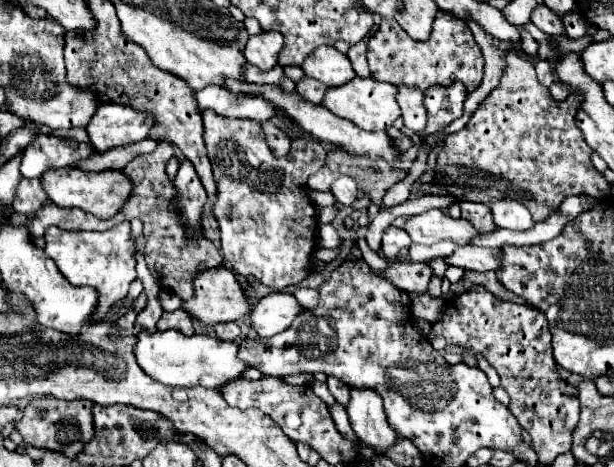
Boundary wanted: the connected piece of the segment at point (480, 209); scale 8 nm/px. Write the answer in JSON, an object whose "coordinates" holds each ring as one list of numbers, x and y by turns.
{"coordinates":[[461,202,461,218,469,220,479,232,493,232,493,214,489,212,489,206,475,204,475,202]]}

